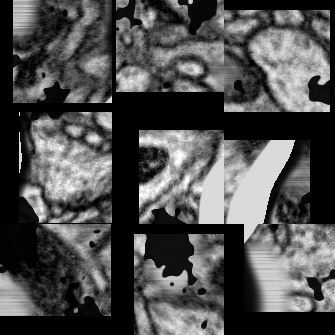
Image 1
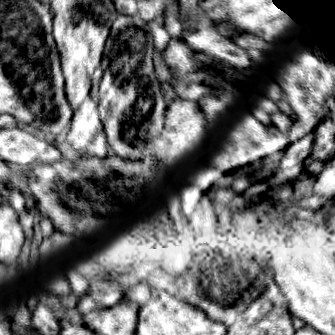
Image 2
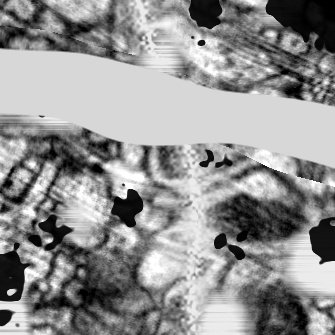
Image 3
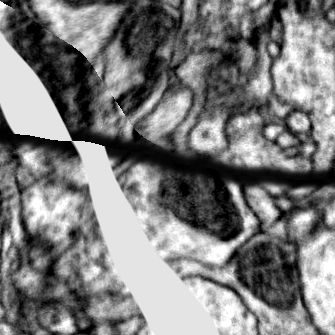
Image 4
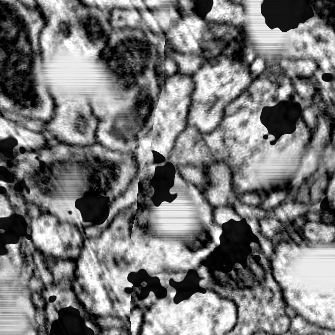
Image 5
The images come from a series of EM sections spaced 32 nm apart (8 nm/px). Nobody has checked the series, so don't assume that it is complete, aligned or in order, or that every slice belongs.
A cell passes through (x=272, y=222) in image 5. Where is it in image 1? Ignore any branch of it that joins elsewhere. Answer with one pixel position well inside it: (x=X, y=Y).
(x=236, y=31)

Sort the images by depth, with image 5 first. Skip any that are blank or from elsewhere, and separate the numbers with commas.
5, 2, 3, 4, 1

